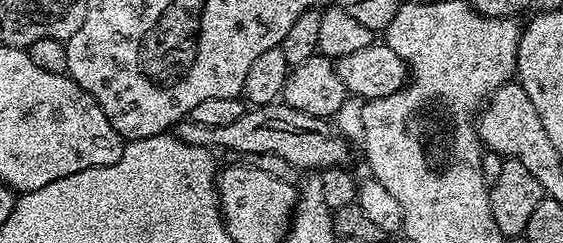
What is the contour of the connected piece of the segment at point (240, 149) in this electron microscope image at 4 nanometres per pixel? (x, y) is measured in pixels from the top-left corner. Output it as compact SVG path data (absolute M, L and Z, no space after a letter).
M278 102L250 107L243 114L243 118L231 122L231 126L208 128L199 126L194 120L186 118L176 125L175 134L183 142L200 148L212 146L214 149L230 148L238 154L250 152L259 155L278 155L300 170L306 170L306 168L320 170L339 168L350 163L348 142L329 124L332 123L328 119L303 114L299 110L289 108L283 102Z

